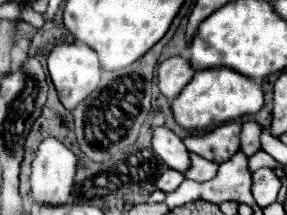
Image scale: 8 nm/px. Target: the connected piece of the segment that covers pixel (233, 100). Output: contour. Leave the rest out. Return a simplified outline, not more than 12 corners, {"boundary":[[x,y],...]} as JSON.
{"boundary":[[229,68],[195,72],[171,102],[185,130],[259,112],[259,82]]}

